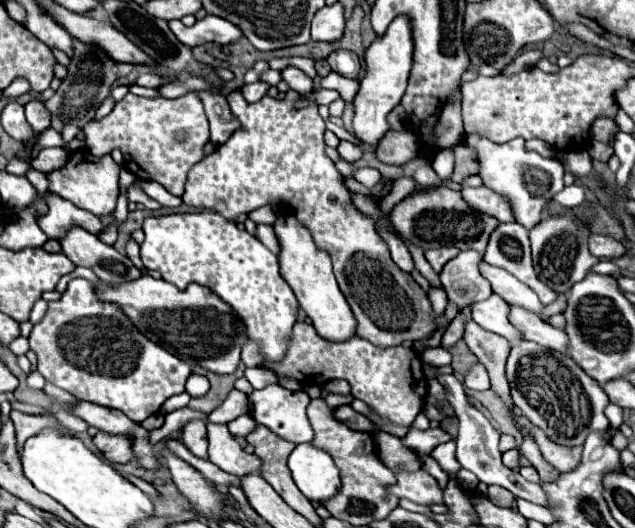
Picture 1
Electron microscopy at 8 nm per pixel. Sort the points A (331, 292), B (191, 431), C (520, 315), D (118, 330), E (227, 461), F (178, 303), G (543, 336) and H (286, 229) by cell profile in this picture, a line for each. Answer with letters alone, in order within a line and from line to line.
A H
B
C G
D
E
F

